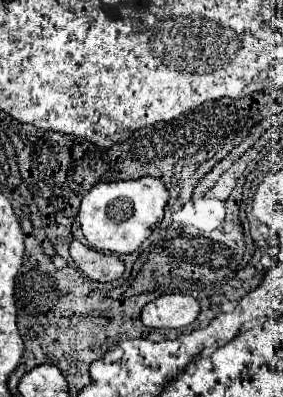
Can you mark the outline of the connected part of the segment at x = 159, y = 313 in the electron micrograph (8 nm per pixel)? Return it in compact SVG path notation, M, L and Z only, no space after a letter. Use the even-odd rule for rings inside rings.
M163 295L149 301L141 311L141 321L149 329L179 329L193 323L199 303L189 295Z

